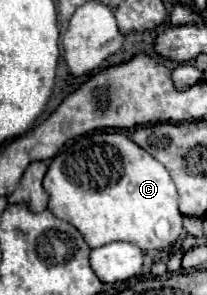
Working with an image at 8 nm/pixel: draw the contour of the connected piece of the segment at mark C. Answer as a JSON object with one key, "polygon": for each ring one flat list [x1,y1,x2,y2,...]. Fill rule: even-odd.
{"polygon":[[96,132,64,146,44,176,44,188,50,194,48,208,74,224,90,248,124,240,142,250,164,250,184,232,170,174,122,132]]}

